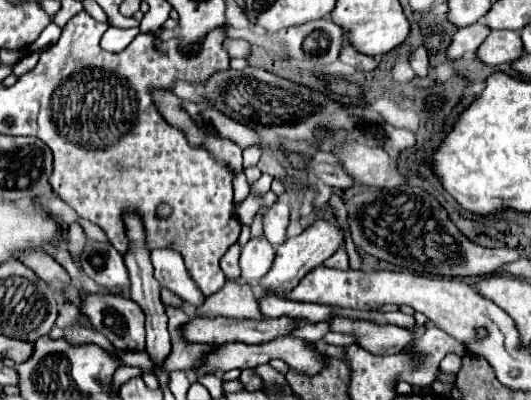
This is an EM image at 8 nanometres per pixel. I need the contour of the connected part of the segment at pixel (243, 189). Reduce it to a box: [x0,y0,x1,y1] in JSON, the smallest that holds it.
[232,171,250,205]

